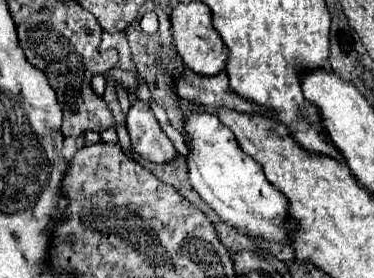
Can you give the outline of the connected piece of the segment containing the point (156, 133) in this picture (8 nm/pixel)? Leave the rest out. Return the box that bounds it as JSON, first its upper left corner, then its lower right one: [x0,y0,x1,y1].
[127,99,177,163]

